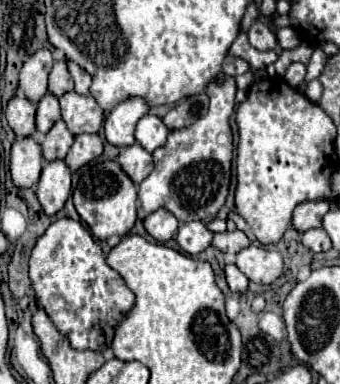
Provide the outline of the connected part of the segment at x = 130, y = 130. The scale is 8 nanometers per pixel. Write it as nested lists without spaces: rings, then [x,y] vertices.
[[[131,97],[129,101],[121,101],[105,119],[105,137],[115,147],[127,147],[135,143],[135,125],[137,121],[149,113],[149,105],[143,97]]]

